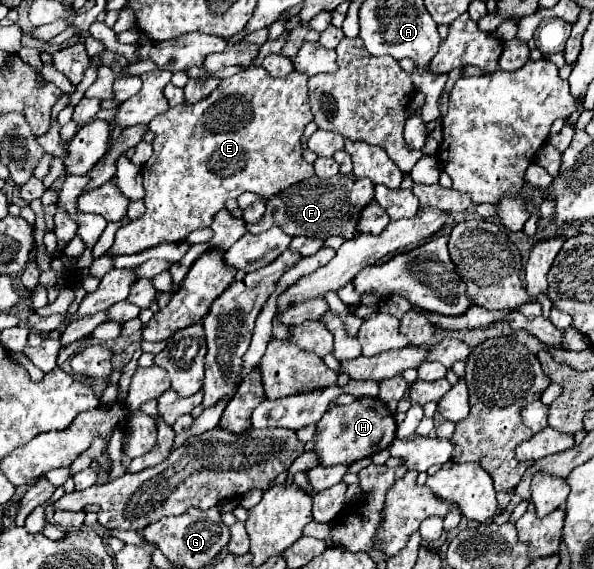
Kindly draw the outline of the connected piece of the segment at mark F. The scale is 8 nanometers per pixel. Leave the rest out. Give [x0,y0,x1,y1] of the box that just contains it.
[246,173,374,239]

